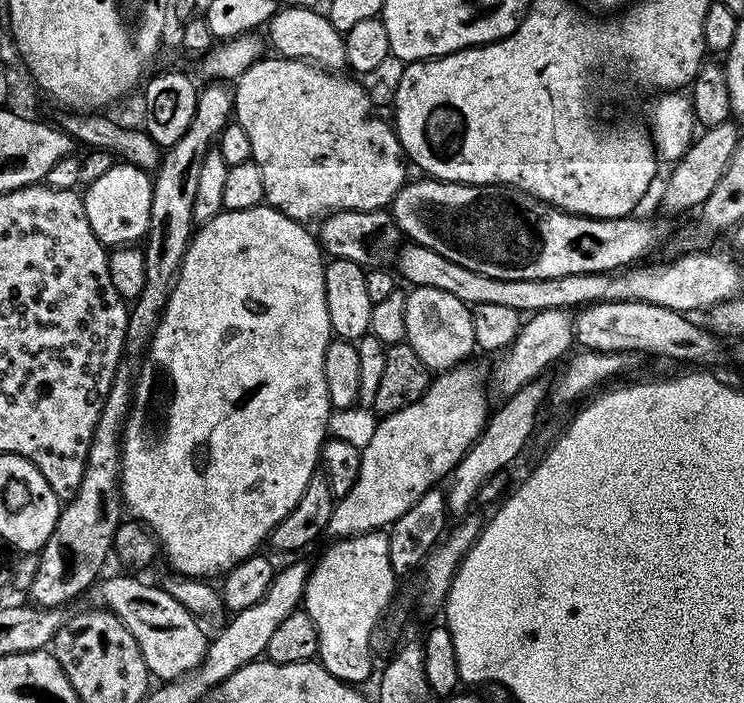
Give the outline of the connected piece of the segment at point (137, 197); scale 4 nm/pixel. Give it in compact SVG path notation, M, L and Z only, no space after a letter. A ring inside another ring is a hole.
M116 162L112 168L102 174L102 178L94 178L92 184L83 189L86 218L90 218L90 230L100 239L105 246L132 246L143 241L148 234L150 222L150 202L152 201L153 177L147 171L133 164Z

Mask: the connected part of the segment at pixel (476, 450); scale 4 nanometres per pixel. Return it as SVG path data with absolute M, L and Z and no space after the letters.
M543 379L531 380L522 390L518 390L512 396L503 401L500 409L493 411L488 418L488 425L482 430L482 434L470 446L470 450L458 462L458 466L452 471L447 481L446 499L448 511L456 518L463 518L469 515L470 509L476 504L478 490L482 490L482 482L494 474L505 471L516 460L516 455L528 444L532 431L536 428L536 419L540 416L540 407L544 400L549 399L550 388Z

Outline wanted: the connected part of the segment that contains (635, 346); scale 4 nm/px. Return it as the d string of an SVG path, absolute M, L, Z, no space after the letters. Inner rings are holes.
M602 300L597 304L590 304L581 307L579 311L575 313L574 323L576 325L576 335L574 340L581 349L590 352L635 352L637 354L643 354L645 357L647 357L646 355L665 356L665 358L668 360L681 360L682 363L688 364L684 366L712 366L708 364L718 363L719 360L723 358L723 356L726 356L726 348L724 352L725 341L721 339L719 335L716 335L714 332L710 331L707 327L701 326L701 328L699 328L699 326L696 325L692 320L695 319L689 318L687 315L685 315L685 313L675 312L666 306L654 306L650 302L606 302L605 300Z

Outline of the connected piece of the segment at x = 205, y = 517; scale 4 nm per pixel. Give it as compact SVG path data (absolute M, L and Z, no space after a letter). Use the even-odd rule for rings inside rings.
M261 206L251 208L250 210L234 210L233 212L219 212L214 218L210 218L210 222L199 225L195 229L192 241L188 243L188 249L184 255L184 261L180 267L180 273L176 279L174 290L170 294L170 298L166 302L166 310L160 319L158 330L154 334L154 338L148 347L148 355L143 364L140 365L140 375L136 377L136 397L132 403L132 413L128 416L128 421L124 424L122 433L122 443L120 446L120 495L123 503L126 505L133 517L140 522L149 526L155 533L159 541L159 547L162 549L163 555L168 555L168 560L172 563L171 571L179 574L184 578L212 578L208 576L219 577L221 574L227 574L230 569L240 564L247 556L257 555L260 543L267 541L272 535L274 526L278 526L278 522L282 522L282 518L286 518L286 514L290 514L290 510L294 510L294 506L298 506L298 502L302 498L302 494L306 490L306 486L310 482L310 478L318 471L318 461L320 458L320 449L324 447L326 433L328 428L328 412L333 411L328 395L326 394L326 374L322 374L322 362L326 358L326 346L333 340L334 333L332 331L332 323L330 322L330 314L326 306L326 290L324 289L324 265L325 257L322 255L322 249L318 243L317 237L307 232L305 225L298 220L291 220L286 214L282 214L276 208Z

